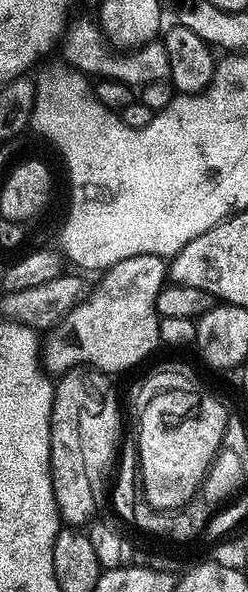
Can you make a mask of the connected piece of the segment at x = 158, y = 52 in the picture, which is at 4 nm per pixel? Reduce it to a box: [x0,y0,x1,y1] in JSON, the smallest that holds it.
[61,18,171,85]

